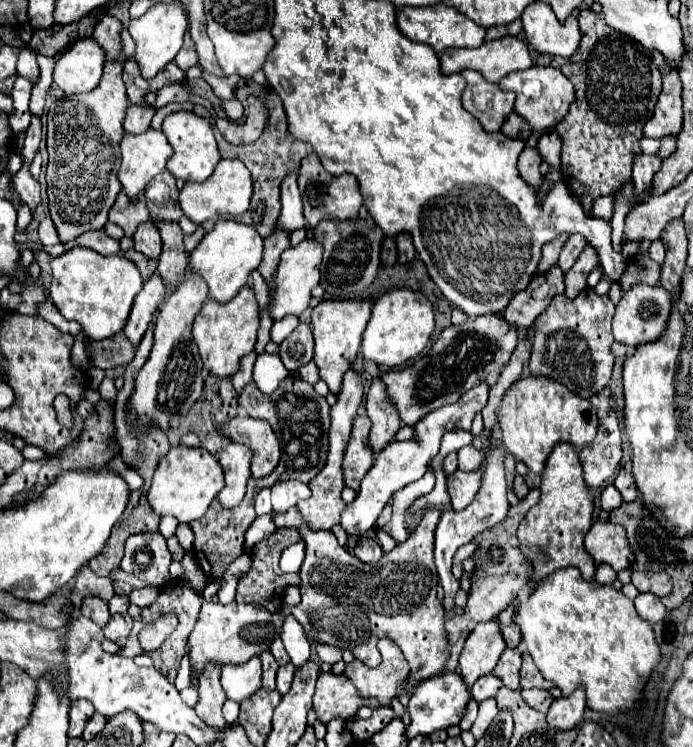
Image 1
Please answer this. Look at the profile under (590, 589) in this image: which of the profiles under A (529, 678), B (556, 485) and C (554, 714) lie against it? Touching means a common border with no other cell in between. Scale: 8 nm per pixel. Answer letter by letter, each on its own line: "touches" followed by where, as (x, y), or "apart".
A: touches (537, 667)
B: touches (562, 568)
C: touches (584, 691)

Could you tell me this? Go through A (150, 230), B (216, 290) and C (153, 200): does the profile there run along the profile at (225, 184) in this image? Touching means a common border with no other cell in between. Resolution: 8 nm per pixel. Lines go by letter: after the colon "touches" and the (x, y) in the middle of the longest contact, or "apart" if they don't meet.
A: apart
B: touches (227, 217)
C: touches (178, 202)

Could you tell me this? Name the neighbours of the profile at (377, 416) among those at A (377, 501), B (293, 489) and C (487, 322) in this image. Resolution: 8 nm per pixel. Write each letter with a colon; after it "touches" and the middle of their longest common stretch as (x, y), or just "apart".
A: touches (385, 447)
B: apart
C: touches (391, 401)

